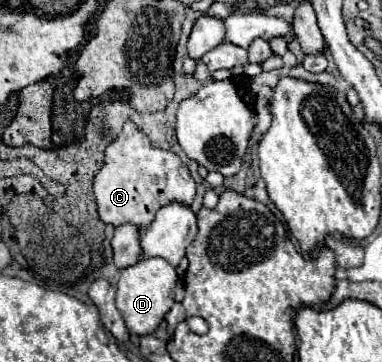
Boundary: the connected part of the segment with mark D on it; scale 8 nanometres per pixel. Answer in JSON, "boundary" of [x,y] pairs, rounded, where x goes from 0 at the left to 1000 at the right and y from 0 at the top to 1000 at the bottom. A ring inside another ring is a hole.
{"boundary":[[[380,710],[359,732],[343,732],[317,749],[312,782],[306,782],[306,854],[317,876],[327,881],[327,898],[343,920],[374,931],[395,925],[416,892],[432,881],[437,859],[453,848],[453,804],[469,765],[458,738],[448,738],[421,710]]]}

